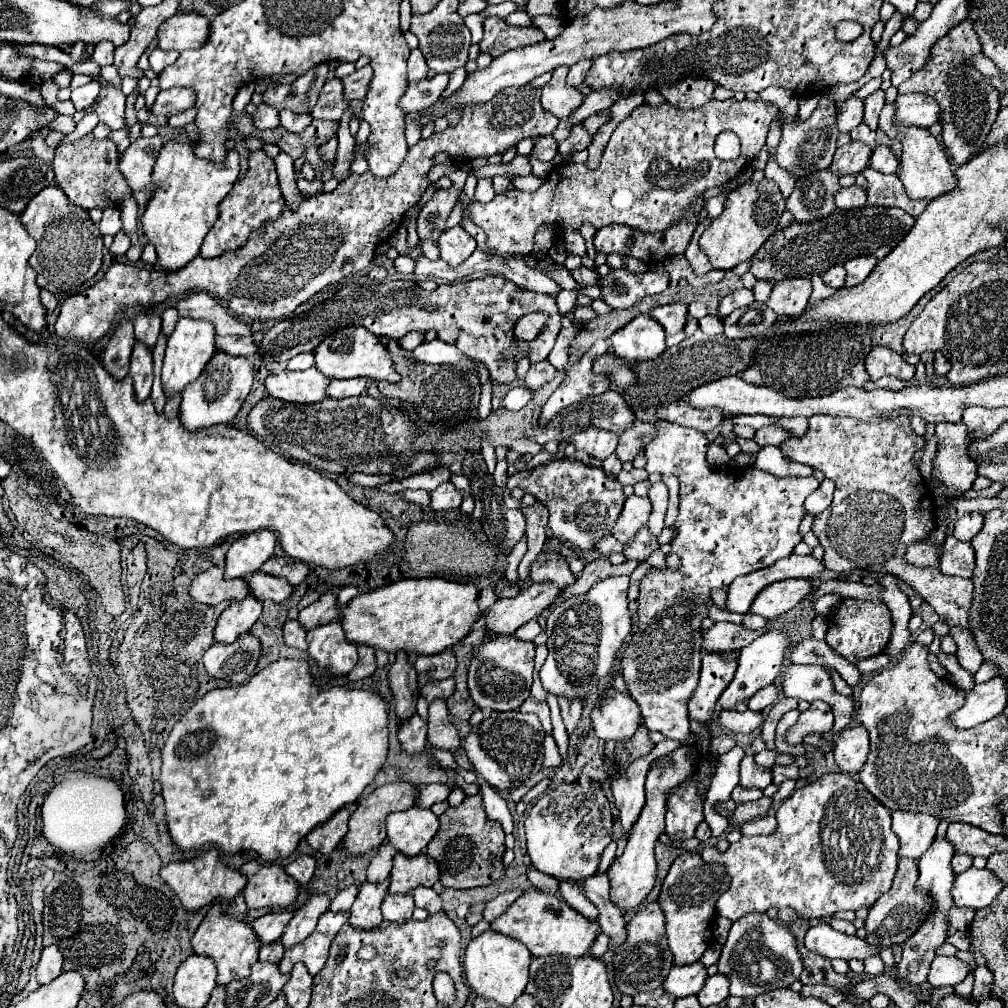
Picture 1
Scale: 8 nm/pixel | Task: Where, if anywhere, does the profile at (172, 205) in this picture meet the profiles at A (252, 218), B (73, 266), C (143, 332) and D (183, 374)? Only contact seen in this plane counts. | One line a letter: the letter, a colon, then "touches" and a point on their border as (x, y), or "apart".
A: touches (217, 217)
B: apart
C: apart
D: apart

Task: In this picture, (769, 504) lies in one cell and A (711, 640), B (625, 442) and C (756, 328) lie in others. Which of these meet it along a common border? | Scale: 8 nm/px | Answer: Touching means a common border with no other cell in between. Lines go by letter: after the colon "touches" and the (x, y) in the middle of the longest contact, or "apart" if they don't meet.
A: touches (701, 641)
B: touches (653, 437)
C: apart

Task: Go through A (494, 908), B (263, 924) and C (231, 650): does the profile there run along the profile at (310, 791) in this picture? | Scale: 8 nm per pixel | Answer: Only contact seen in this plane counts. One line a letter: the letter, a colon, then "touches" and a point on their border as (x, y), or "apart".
A: apart
B: apart
C: touches (245, 681)

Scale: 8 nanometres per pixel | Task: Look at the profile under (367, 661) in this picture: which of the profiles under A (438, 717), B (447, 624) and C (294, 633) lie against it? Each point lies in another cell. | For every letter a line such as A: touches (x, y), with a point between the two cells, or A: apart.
A: apart
B: touches (367, 645)
C: apart

